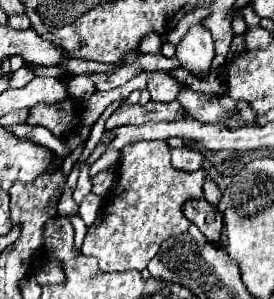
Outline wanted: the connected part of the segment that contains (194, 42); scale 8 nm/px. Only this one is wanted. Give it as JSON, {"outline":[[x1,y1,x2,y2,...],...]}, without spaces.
{"outline":[[200,25,190,27,190,31,175,48,180,65,196,77,201,77,210,70,210,63,215,56,214,41,206,30,200,29]]}

